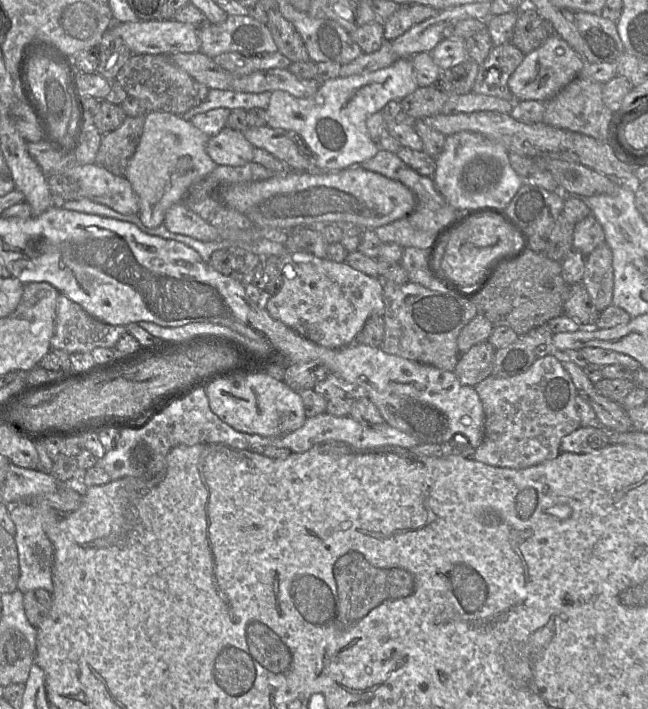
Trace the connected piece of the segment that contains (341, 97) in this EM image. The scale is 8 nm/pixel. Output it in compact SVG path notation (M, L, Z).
M411 58L397 59L390 66L375 72L337 77L320 84L318 91L307 98L297 98L286 91L271 92L267 107L267 125L275 129L284 129L296 134L314 153L314 164L323 169L342 170L353 164L359 164L374 157L380 150L378 142L369 135L366 119L379 112L392 100L401 101L418 88Z

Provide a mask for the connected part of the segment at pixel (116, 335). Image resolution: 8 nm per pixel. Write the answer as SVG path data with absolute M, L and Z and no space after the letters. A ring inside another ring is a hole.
M64 294L58 296L51 348L63 350L69 355L91 352L97 347L112 348L125 333L128 333L126 326L103 323Z

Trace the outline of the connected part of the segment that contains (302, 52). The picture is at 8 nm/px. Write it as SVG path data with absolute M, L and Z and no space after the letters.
M277 8L267 11L269 28L278 51L291 62L307 62L310 60L306 46L296 30Z

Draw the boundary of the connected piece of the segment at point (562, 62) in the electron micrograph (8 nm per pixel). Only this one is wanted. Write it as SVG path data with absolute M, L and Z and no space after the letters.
M553 33L537 49L525 55L508 80L511 92L519 101L547 102L579 76L586 62L564 39Z

